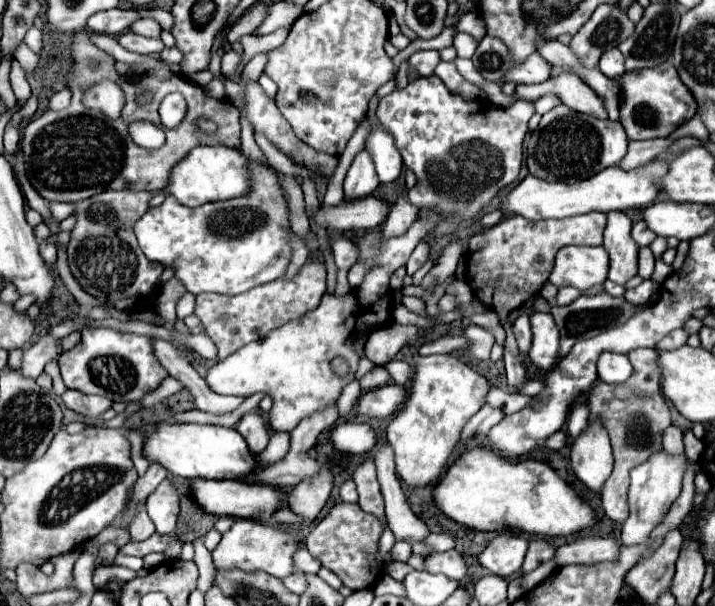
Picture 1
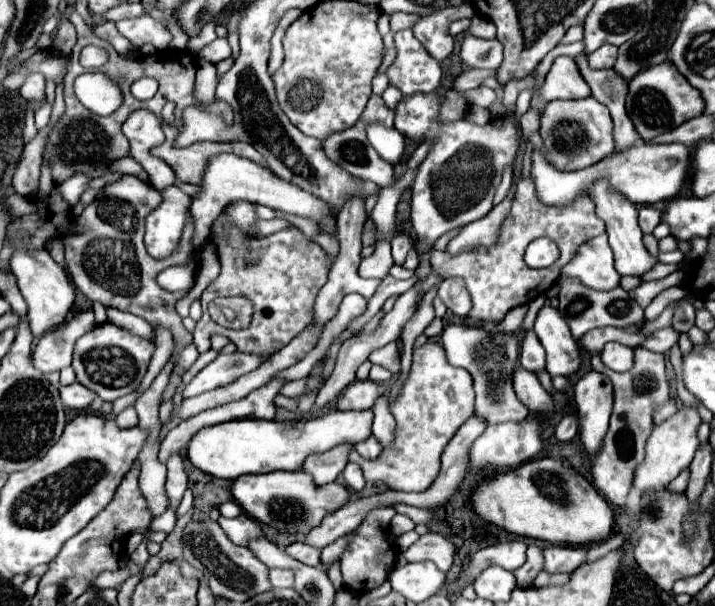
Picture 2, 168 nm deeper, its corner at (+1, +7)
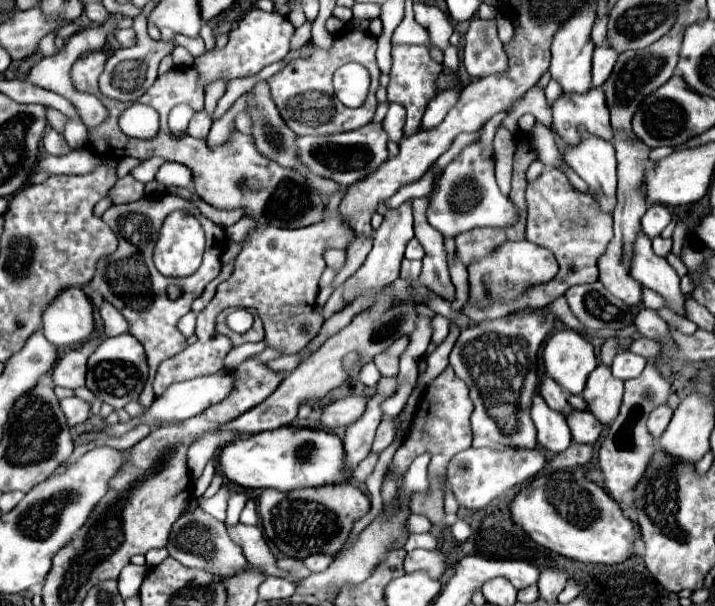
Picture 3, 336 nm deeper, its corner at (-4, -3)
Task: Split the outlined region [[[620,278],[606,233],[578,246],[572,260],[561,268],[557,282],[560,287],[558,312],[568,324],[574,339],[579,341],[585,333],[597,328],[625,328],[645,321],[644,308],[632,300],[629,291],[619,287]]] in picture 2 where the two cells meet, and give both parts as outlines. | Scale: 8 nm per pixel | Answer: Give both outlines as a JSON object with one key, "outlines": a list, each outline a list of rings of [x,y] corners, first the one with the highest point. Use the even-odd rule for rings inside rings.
{"outlines":[[[[606,233],[577,247],[572,260],[561,268],[558,281],[577,279],[592,290],[607,291],[619,286],[621,275],[614,266],[614,254]]],[[[566,279],[557,283],[560,287],[558,312],[568,324],[573,338],[578,341],[585,333],[597,328],[608,326],[625,328],[645,321],[644,308],[637,304],[636,300],[632,300],[629,291],[622,287],[617,286],[613,290],[598,291],[580,284],[577,279]]]]}

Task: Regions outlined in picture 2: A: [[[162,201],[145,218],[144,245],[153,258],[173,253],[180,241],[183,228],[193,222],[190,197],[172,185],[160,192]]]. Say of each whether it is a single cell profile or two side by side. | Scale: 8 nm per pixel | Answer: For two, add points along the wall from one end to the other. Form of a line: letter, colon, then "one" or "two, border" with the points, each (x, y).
A: one

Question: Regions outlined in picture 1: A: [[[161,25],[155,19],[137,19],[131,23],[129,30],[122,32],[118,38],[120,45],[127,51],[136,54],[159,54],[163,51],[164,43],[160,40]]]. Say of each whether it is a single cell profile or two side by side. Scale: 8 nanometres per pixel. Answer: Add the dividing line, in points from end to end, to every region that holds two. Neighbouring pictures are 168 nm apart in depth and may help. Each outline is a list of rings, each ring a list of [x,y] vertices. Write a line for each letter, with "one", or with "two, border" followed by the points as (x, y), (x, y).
A: two, border (129, 30), (144, 35), (159, 38)

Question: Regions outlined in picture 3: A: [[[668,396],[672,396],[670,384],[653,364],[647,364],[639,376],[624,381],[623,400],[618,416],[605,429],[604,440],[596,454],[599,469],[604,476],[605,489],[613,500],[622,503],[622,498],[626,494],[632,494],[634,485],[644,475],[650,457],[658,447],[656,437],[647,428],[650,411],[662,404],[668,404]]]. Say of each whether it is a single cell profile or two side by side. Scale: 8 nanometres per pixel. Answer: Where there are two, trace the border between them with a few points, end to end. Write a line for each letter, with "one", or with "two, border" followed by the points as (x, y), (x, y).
A: one

